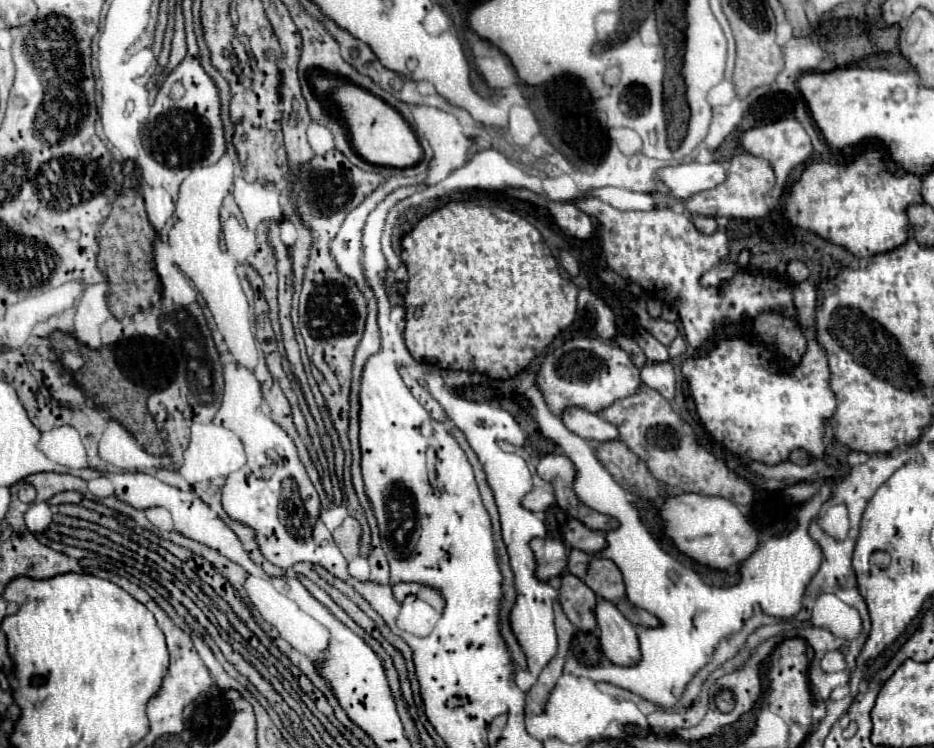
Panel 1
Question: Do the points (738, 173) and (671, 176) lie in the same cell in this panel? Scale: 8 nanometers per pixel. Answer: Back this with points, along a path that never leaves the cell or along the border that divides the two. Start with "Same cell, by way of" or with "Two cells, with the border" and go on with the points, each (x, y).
Two cells, with the border (684, 200), (697, 193), (701, 193), (701, 191), (714, 189), (717, 185), (724, 183), (725, 179), (727, 179), (727, 165)

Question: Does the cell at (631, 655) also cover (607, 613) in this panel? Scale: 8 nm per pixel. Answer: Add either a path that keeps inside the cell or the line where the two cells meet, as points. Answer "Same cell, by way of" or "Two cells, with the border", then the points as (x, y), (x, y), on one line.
Same cell, by way of (626, 650)

